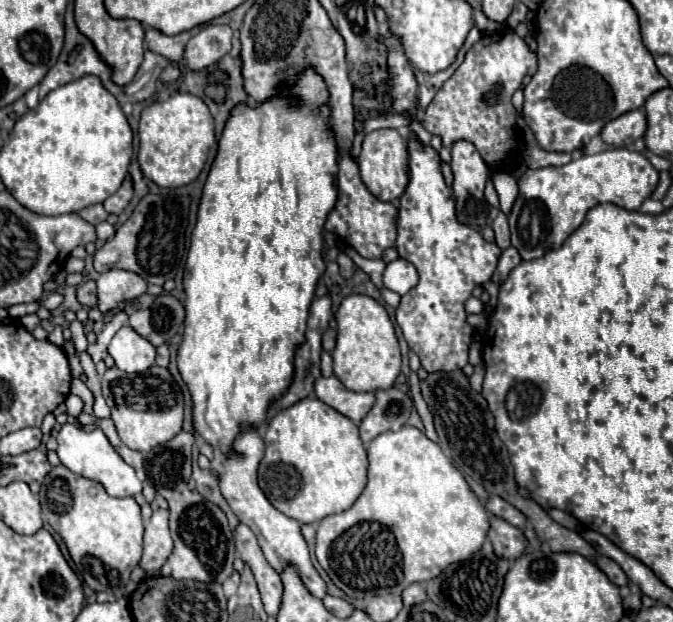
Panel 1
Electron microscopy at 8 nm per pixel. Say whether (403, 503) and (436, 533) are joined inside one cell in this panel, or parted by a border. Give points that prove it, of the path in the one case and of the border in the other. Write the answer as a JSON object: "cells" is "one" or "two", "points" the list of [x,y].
{"cells":"one","points":[[426,521]]}

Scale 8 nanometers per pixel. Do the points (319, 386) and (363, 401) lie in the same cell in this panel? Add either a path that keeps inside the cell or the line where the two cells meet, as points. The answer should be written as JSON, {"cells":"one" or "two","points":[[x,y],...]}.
{"cells":"one","points":[[327,394],[352,398]]}

